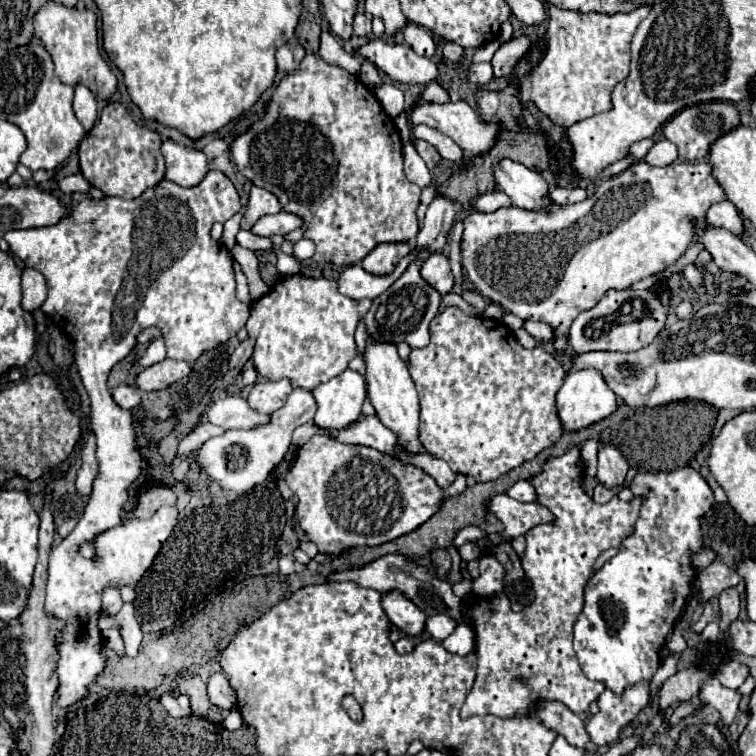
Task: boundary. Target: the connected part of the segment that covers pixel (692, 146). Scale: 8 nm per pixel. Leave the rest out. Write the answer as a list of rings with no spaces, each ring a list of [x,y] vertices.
[[[715,100],[715,102],[701,102],[701,104],[695,104],[695,106],[681,110],[663,126],[663,134],[667,140],[671,140],[679,148],[679,160],[701,162],[707,158],[711,144],[717,138],[721,138],[723,134],[737,128],[739,124],[741,124],[739,110],[731,102]]]

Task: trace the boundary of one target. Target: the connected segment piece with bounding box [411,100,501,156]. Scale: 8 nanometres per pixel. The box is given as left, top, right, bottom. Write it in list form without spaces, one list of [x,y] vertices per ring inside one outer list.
[[[419,100],[417,106],[411,110],[411,122],[417,126],[417,124],[427,124],[435,130],[439,130],[441,134],[449,136],[457,146],[461,146],[469,156],[483,156],[487,154],[499,134],[501,134],[501,124],[499,122],[485,122],[479,118],[479,114],[465,102],[465,100],[459,100],[459,102],[447,102],[447,104],[429,104],[429,102],[423,102]]]

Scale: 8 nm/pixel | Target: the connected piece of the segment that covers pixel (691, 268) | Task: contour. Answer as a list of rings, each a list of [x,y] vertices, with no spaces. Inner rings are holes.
[[[694,264],[685,267],[683,275],[692,287],[702,286],[704,284],[703,274]]]

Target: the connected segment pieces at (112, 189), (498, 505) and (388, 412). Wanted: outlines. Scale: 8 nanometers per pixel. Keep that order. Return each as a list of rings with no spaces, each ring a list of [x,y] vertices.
[[[107,102],[99,120],[79,144],[79,164],[85,180],[107,196],[133,200],[147,188],[157,186],[165,176],[165,160],[161,154],[161,138],[157,132],[137,124],[125,106]]]
[[[497,494],[489,502],[489,512],[493,512],[505,524],[505,532],[511,534],[511,539],[505,539],[509,542],[521,534],[527,534],[533,526],[555,522],[555,516],[539,502],[521,504],[507,494]]]
[[[367,338],[367,350],[365,350],[365,364],[367,364],[367,388],[369,398],[377,410],[379,420],[397,436],[399,444],[405,446],[409,452],[421,454],[427,452],[425,446],[419,442],[419,398],[415,384],[409,376],[407,366],[397,354],[397,348],[393,344],[377,344],[373,338]]]

